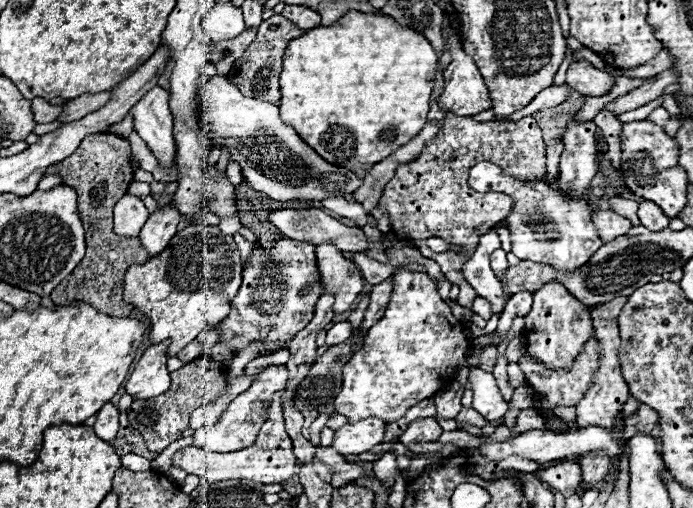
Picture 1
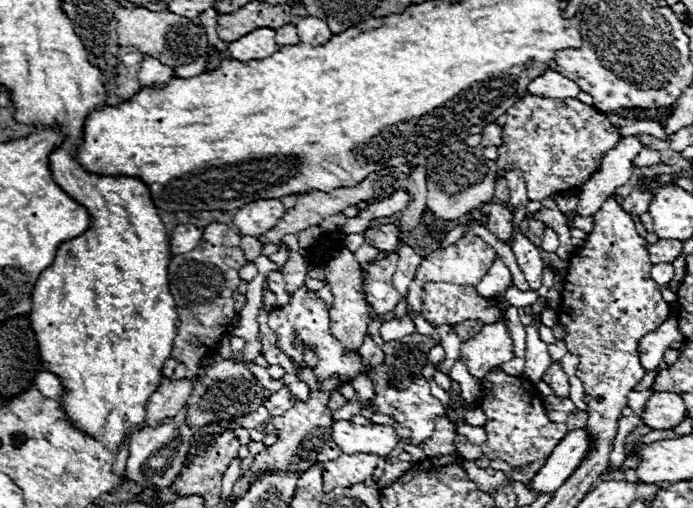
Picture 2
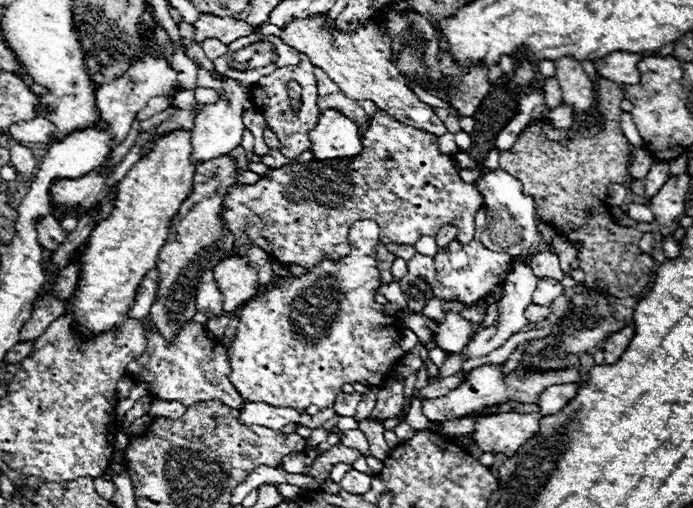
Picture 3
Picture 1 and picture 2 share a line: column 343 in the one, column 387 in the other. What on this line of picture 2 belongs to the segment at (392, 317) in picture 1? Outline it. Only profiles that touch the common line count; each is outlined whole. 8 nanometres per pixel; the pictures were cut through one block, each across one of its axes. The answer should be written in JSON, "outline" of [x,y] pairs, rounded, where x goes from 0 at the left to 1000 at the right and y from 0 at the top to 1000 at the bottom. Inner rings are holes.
{"outline":[[[545,720],[543,732],[540,732],[540,768],[543,768],[543,783],[540,783],[540,795],[545,799],[545,807],[551,815],[560,815],[566,819],[577,839],[589,843],[595,854],[592,854],[592,874],[597,878],[606,878],[612,874],[612,866],[618,866],[626,850],[626,831],[629,831],[629,819],[641,811],[641,799],[632,783],[626,783],[620,776],[620,756],[612,748],[612,740],[606,736],[595,756],[592,764],[586,768],[571,768],[571,764],[563,764],[560,760],[560,728],[557,720]]]}

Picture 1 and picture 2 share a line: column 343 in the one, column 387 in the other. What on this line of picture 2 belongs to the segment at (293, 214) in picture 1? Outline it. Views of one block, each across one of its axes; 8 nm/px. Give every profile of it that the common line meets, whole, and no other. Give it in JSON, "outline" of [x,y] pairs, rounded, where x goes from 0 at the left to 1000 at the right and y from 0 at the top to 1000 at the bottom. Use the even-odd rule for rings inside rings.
{"outline":[[[545,441],[525,457],[525,476],[545,492],[566,492],[574,480],[574,449],[569,441]]]}

